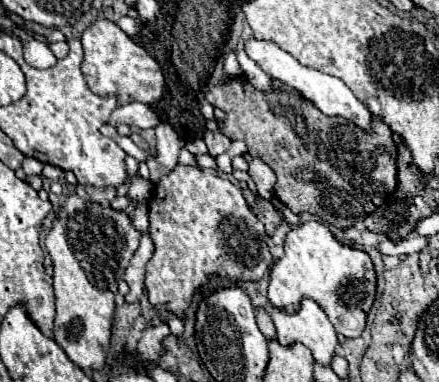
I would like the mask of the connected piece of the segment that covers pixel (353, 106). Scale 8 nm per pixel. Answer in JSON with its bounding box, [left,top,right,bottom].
[245,36,371,128]

